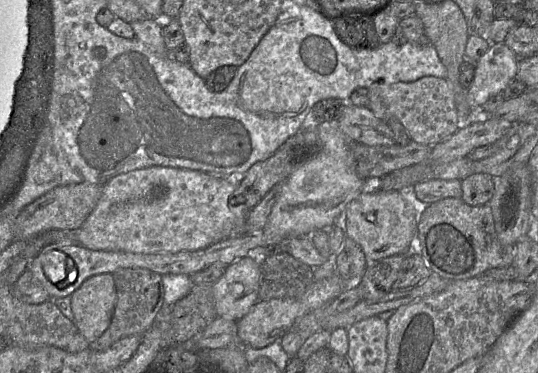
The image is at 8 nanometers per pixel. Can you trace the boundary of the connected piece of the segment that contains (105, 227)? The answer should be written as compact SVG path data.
M151 166L112 177L88 218L77 229L81 246L95 251L121 251L138 254L178 253L207 248L227 238L240 235L250 210L245 205L233 206L230 198L240 181L214 177L202 171Z

